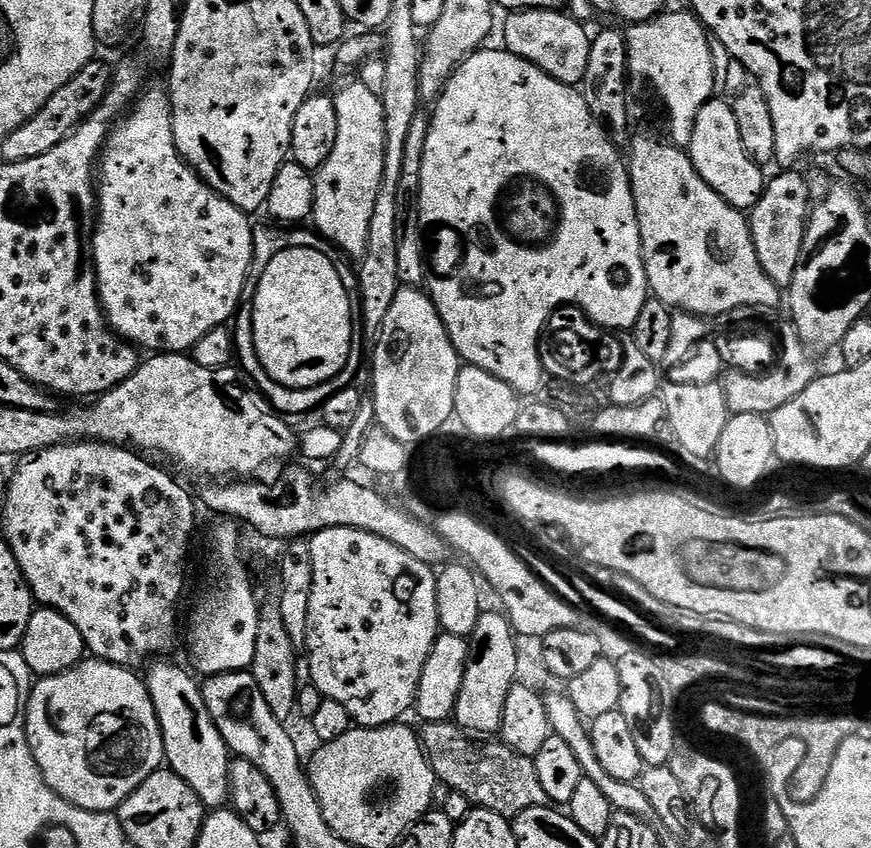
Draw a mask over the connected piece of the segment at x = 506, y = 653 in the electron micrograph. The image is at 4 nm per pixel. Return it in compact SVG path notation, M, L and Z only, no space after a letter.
M481 611L478 626L468 640L466 674L462 678L462 694L458 694L454 713L455 723L461 728L473 733L499 733L502 706L506 706L506 694L510 694L512 685L516 683L515 666L518 654L515 653L515 640L516 633L503 611Z

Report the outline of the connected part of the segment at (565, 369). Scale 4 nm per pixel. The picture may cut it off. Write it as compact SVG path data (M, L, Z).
M565 305L554 312L544 326L540 336L540 360L543 362L544 371L549 377L556 377L560 381L578 388L590 386L588 384L596 381L600 376L611 376L621 368L624 357L624 344L618 340L615 333L607 329L599 328L580 308Z

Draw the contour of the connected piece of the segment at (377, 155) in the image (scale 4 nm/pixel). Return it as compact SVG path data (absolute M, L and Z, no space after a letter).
M359 82L346 85L340 93L335 93L334 99L338 110L338 142L334 142L334 150L330 150L330 158L326 158L320 171L315 173L316 196L311 215L314 221L316 220L316 228L324 240L349 258L361 258L367 252L370 218L373 217L379 187L382 186L384 154L382 102L379 95Z

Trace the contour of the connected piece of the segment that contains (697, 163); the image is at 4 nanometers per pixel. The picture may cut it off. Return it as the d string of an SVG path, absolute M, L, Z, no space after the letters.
M713 98L698 110L698 118L694 122L694 134L690 145L690 155L698 174L714 189L730 206L741 210L750 210L762 198L766 187L765 169L755 164L746 154L746 146L742 146L742 134L738 134L738 118L734 118L734 110L726 99Z

